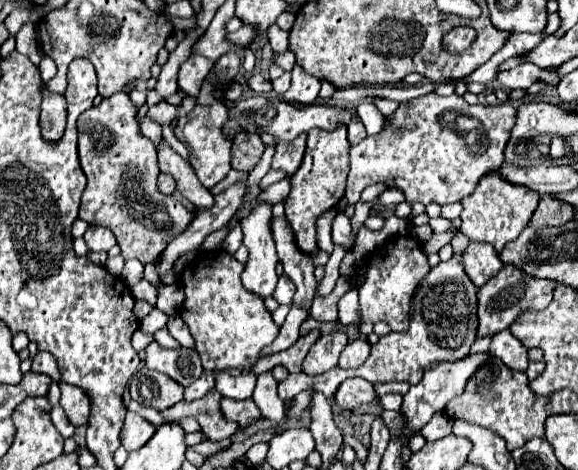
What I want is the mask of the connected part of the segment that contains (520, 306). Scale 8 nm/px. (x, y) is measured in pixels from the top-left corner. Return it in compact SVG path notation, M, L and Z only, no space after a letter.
M503 267L499 271L499 275L493 277L493 281L487 281L477 291L477 299L479 299L477 337L487 337L487 335L495 335L503 329L509 329L511 323L515 321L515 317L519 317L523 311L527 311L531 307L537 307L537 309L547 307L551 303L555 287L557 287L557 283L551 283L549 279L523 279L523 275L519 275L519 271L515 271L515 267Z

